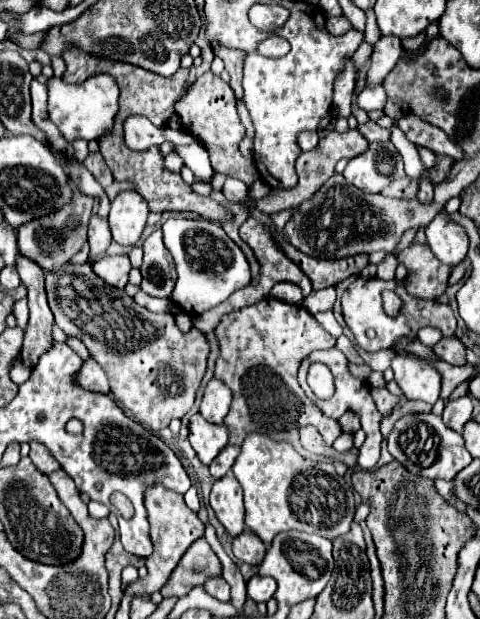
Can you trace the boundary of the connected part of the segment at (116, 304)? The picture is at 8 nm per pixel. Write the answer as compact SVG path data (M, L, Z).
M87 262L65 264L59 270L45 272L45 290L49 306L55 314L55 324L67 336L79 338L89 348L93 358L105 370L111 384L111 394L115 396L117 404L129 414L133 414L131 418L135 422L139 422L151 432L159 432L161 428L167 428L173 418L183 418L191 410L209 356L209 344L203 332L191 328L191 332L183 334L171 314L155 314L141 308L123 290L115 290L103 280L99 280L97 274L91 270L91 264Z

